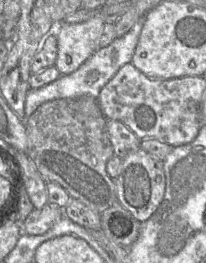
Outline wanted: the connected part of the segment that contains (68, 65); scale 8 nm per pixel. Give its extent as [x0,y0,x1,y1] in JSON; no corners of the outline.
[53,18,104,75]

